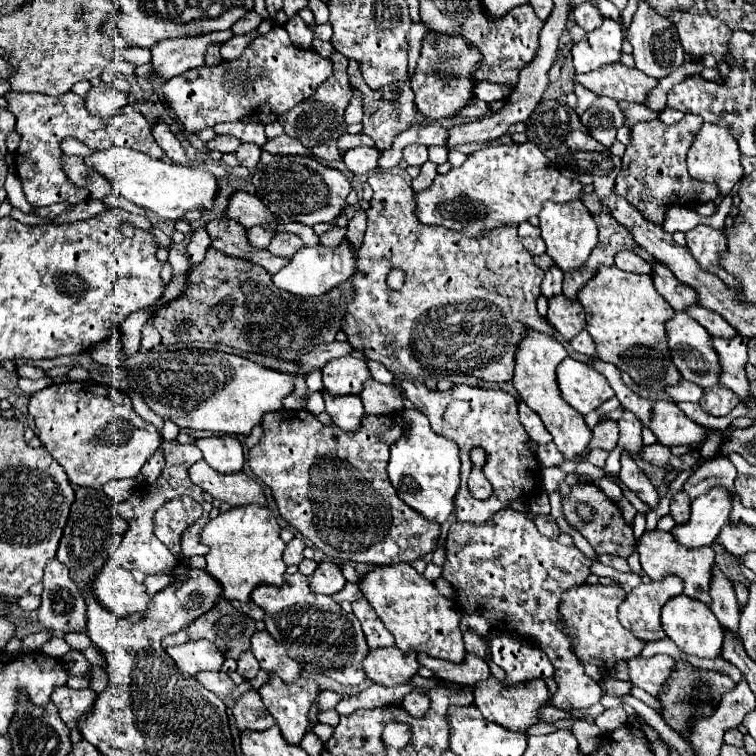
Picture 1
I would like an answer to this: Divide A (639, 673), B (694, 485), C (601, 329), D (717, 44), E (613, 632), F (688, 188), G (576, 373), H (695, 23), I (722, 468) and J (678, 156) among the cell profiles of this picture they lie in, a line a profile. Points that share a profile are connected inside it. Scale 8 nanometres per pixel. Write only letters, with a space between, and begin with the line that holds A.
A
B I
C
D H
E
F J
G

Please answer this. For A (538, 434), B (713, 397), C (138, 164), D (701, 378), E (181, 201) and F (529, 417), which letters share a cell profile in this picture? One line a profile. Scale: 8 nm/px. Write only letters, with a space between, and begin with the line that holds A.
A F
B
C E
D

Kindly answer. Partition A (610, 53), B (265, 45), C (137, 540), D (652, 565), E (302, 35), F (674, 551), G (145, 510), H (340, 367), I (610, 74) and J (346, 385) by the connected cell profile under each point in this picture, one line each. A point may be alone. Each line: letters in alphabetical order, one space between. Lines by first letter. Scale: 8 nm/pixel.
A
B
C G
D F
E
H J
I

